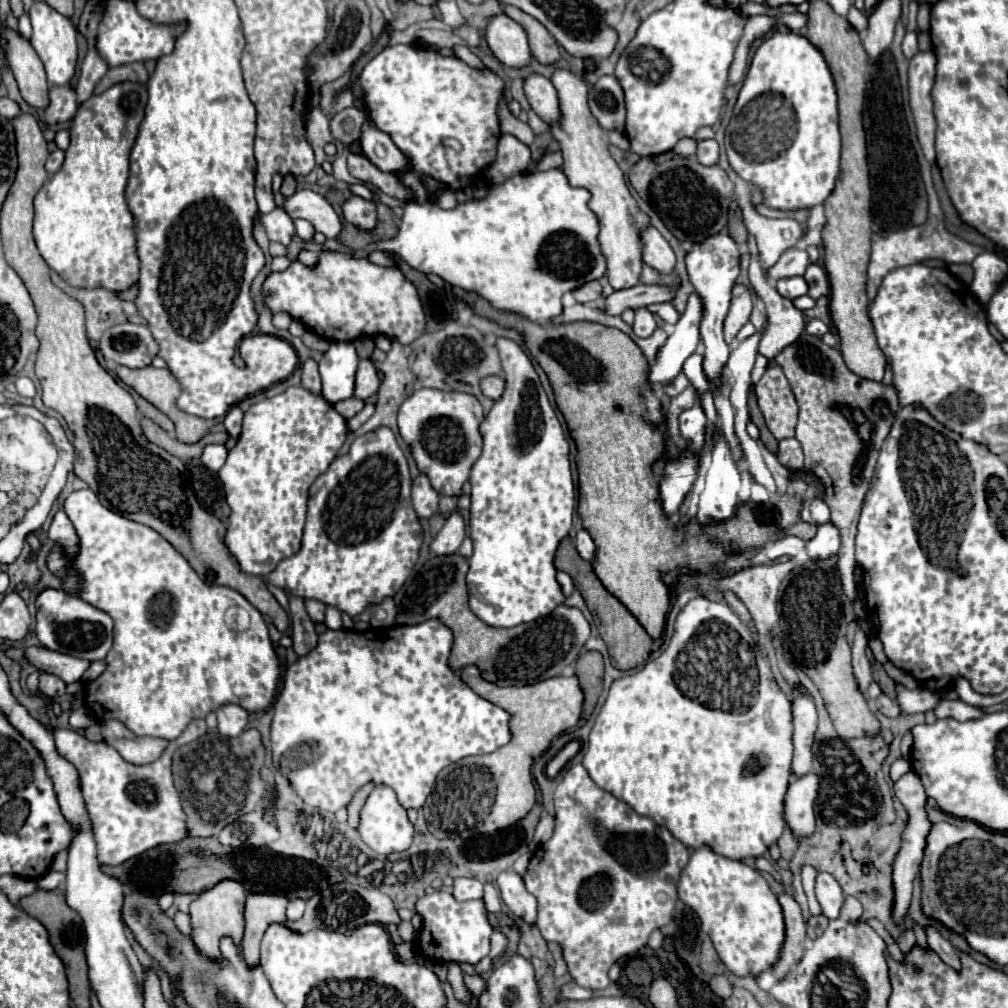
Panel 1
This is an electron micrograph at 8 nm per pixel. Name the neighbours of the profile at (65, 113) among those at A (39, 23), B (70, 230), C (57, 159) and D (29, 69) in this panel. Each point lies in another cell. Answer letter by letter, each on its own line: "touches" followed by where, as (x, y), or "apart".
A: touches (59, 85)
B: touches (74, 114)
C: apart
D: touches (49, 100)

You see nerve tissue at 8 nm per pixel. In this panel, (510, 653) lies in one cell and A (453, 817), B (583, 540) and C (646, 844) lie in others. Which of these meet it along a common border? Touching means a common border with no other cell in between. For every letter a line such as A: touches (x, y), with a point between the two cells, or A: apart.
A: touches (507, 685)
B: apart
C: apart

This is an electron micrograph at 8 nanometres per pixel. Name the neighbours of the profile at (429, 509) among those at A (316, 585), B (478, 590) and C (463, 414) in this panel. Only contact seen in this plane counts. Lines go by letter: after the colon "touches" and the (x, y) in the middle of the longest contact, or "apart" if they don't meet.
A: touches (412, 502)
B: apart
C: touches (430, 483)

